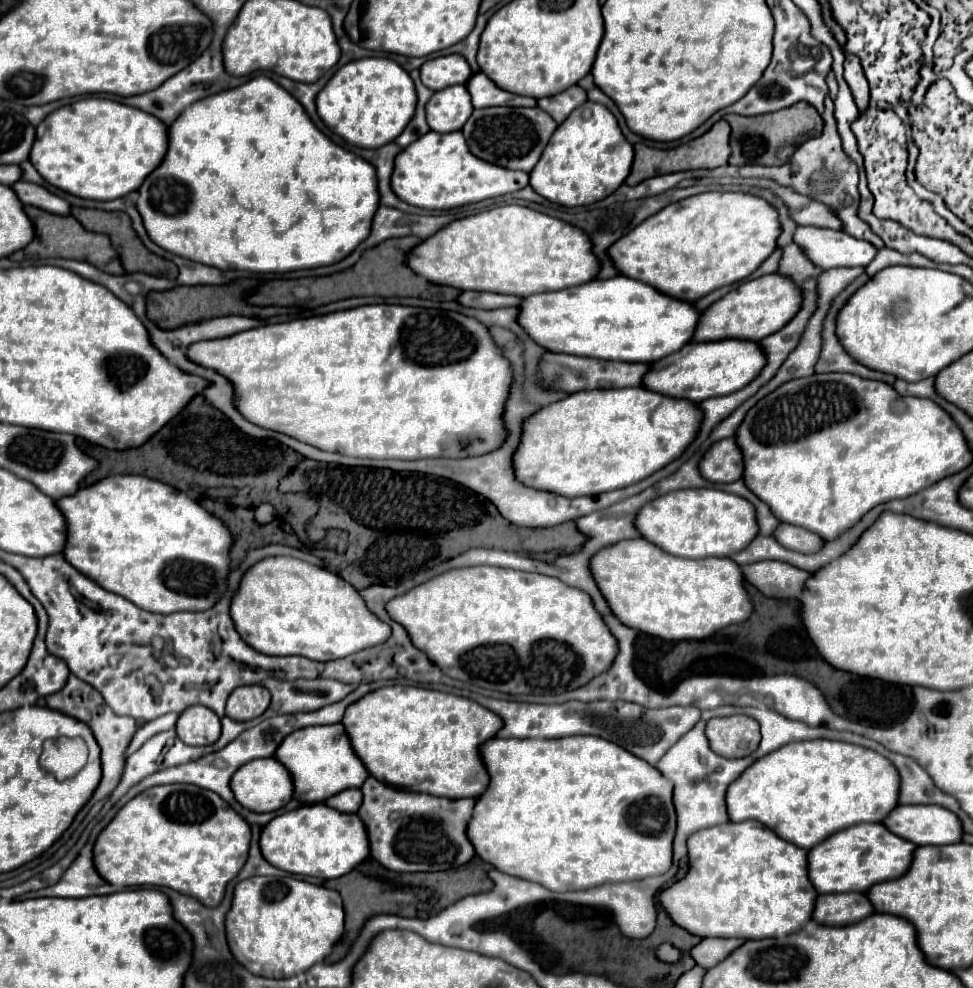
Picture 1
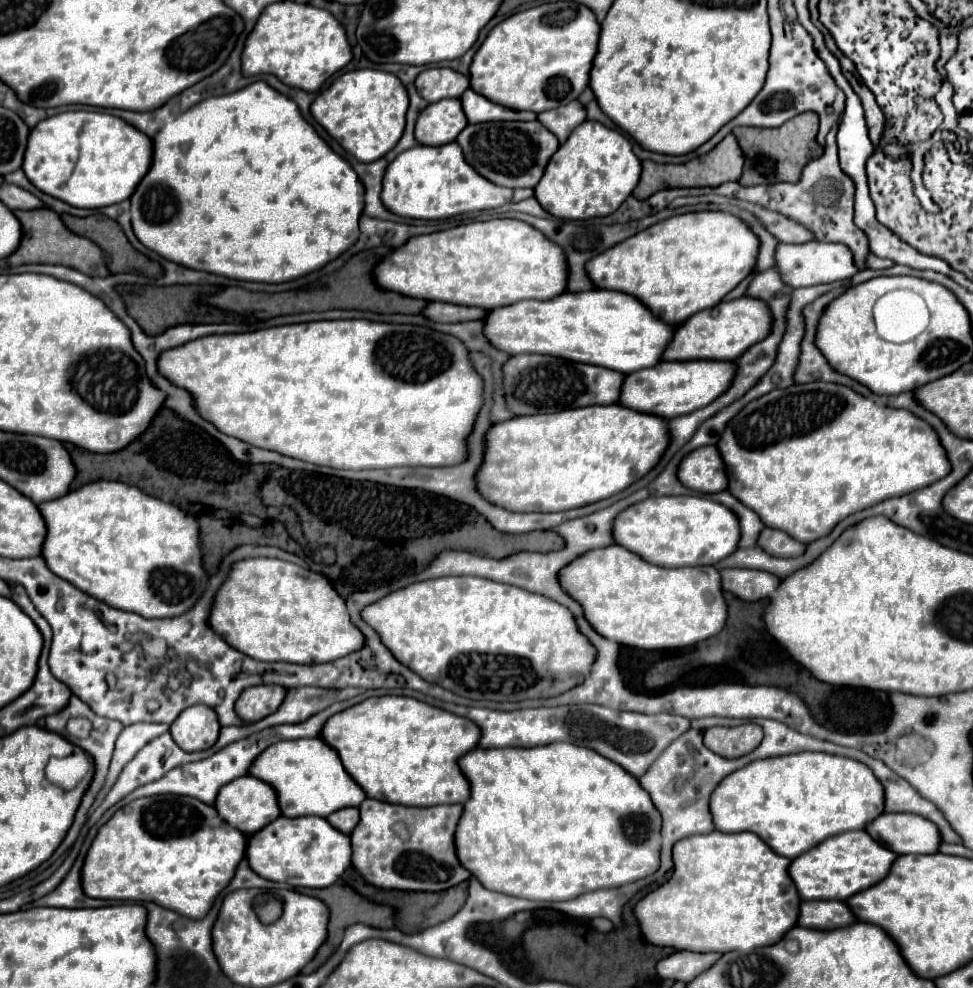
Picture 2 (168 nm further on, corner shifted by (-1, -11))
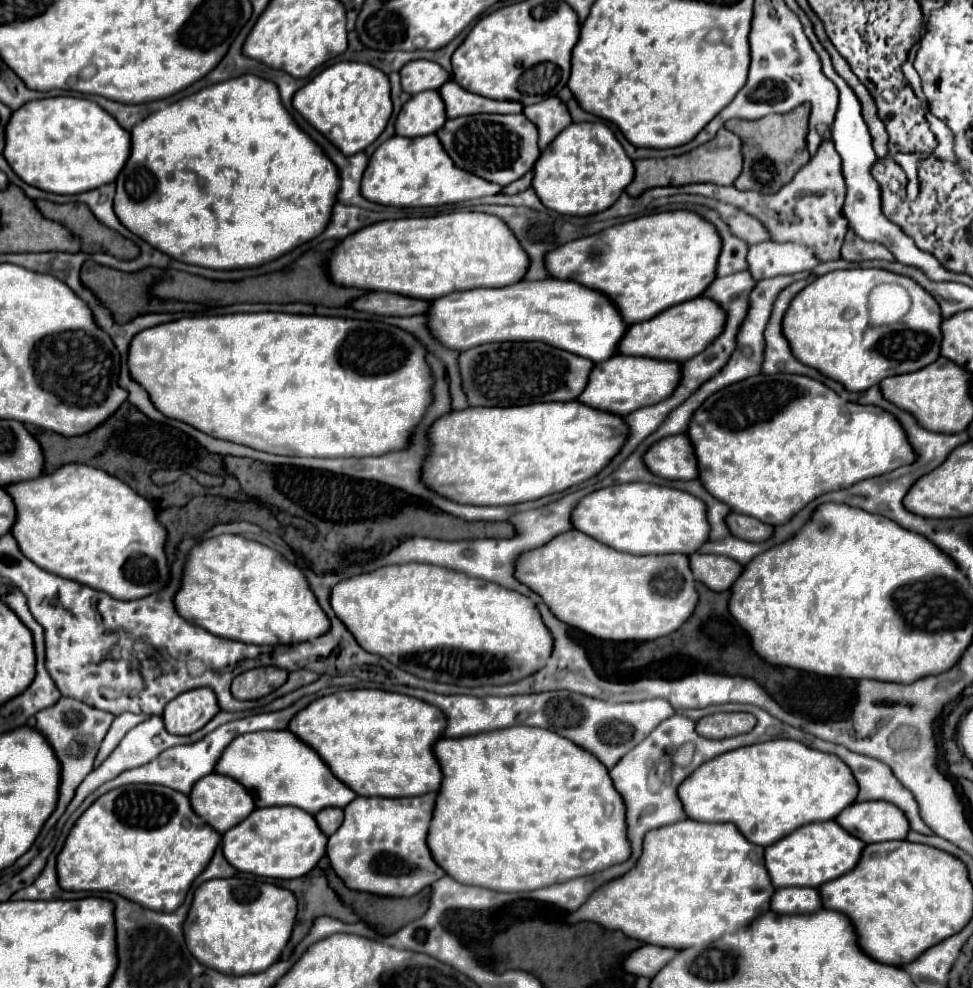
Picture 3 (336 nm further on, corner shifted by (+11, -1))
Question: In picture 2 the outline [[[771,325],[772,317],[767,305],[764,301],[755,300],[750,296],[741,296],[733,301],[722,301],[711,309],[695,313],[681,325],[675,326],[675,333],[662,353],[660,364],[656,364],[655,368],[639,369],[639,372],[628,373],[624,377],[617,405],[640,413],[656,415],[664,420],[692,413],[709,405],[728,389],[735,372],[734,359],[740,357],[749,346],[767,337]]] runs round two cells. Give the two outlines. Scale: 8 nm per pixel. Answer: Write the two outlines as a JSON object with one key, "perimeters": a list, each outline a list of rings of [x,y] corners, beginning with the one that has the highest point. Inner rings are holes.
{"perimeters":[[[[741,296],[733,301],[722,301],[711,309],[699,311],[681,325],[675,326],[675,333],[662,353],[661,361],[731,361],[740,357],[749,346],[762,341],[770,334],[772,317],[764,301],[754,297]]],[[[661,361],[655,368],[639,369],[624,377],[617,405],[640,413],[672,419],[709,405],[728,389],[735,372],[731,361]]]]}

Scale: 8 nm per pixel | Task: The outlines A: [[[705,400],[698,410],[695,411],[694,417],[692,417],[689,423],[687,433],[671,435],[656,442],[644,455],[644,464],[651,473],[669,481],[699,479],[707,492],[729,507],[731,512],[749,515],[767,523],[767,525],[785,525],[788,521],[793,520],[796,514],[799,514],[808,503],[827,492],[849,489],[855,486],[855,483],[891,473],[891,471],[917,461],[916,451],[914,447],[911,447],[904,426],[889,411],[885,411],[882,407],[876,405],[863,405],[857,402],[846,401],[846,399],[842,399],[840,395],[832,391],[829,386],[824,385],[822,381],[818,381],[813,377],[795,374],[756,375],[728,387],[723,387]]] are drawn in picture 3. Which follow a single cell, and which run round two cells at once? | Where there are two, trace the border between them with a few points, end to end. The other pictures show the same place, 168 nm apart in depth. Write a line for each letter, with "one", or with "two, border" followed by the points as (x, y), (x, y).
A: two, border (687, 433), (697, 459), (699, 478)

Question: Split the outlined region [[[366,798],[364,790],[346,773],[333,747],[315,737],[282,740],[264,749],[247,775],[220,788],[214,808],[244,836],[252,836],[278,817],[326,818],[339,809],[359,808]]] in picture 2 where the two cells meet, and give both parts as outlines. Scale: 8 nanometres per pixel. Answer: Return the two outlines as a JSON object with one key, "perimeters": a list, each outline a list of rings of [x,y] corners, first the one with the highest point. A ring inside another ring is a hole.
{"perimeters":[[[[318,737],[282,740],[270,745],[255,759],[247,775],[268,782],[275,789],[283,817],[326,818],[339,809],[359,808],[367,798],[364,790],[346,773],[338,753]]],[[[251,775],[237,777],[234,781],[230,781],[220,788],[214,808],[224,821],[238,829],[244,836],[252,836],[260,829],[264,829],[265,825],[281,817],[275,789],[272,789],[268,782],[260,781],[259,778]]]]}

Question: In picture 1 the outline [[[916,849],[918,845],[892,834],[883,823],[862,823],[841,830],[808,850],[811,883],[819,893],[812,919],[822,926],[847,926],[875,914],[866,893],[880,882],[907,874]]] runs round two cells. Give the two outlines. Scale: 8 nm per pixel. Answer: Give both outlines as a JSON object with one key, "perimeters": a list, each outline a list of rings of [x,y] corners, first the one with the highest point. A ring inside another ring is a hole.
{"perimeters":[[[[883,823],[857,824],[833,834],[833,836],[829,836],[827,840],[808,850],[808,870],[811,883],[813,883],[819,895],[867,893],[872,886],[878,885],[880,882],[899,879],[904,874],[907,874],[907,871],[911,869],[916,849],[918,849],[918,845],[911,843],[910,840],[905,840],[905,838],[892,834]]],[[[866,893],[821,894],[812,919],[822,926],[847,926],[872,916],[875,911]]]]}

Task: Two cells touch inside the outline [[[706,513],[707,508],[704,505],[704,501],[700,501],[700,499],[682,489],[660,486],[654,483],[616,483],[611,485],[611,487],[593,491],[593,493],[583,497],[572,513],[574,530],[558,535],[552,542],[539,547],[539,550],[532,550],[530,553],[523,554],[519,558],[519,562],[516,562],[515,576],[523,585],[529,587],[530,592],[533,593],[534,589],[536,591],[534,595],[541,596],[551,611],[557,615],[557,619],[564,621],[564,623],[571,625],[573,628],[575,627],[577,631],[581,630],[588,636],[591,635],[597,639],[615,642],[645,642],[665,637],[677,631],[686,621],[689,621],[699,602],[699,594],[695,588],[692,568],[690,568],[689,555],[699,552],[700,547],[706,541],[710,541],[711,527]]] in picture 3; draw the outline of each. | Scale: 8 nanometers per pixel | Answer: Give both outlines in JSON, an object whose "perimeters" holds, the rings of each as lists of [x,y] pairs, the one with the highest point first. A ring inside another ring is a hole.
{"perimeters":[[[[616,483],[583,497],[574,508],[572,524],[574,529],[620,552],[689,556],[710,541],[711,527],[706,513],[704,501],[682,489],[654,483]]],[[[574,529],[558,535],[539,550],[523,554],[515,576],[529,591],[541,596],[557,619],[588,636],[607,641],[648,641],[670,635],[692,617],[699,602],[689,556],[683,554],[632,555],[617,551]]]]}

